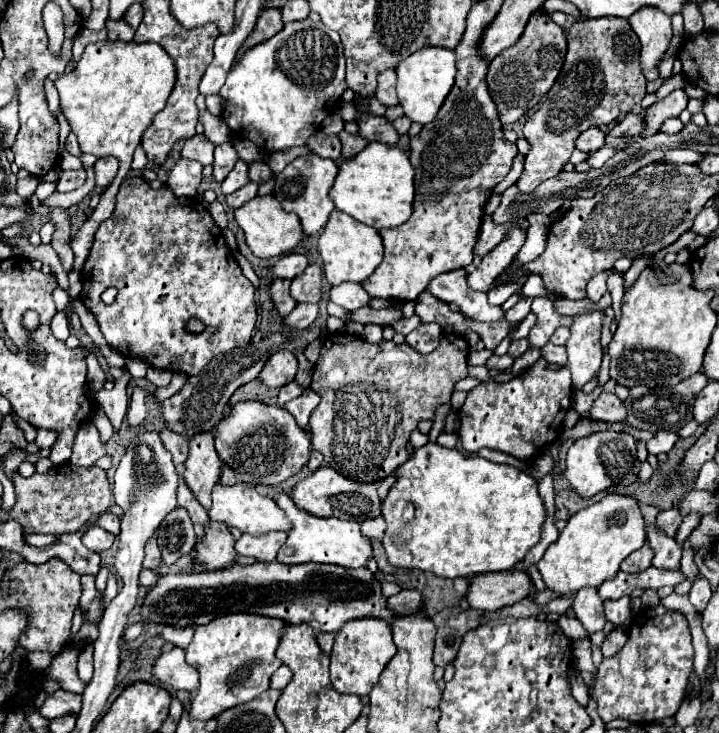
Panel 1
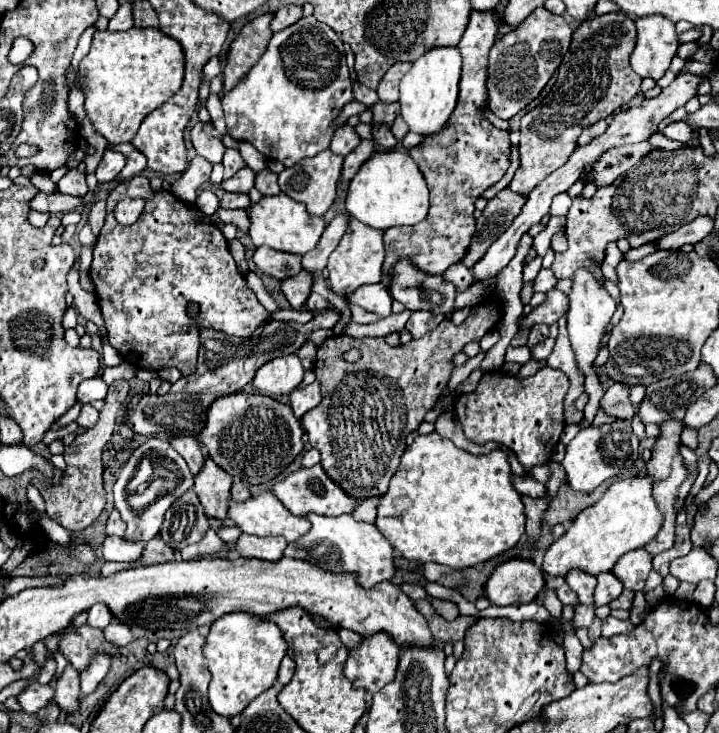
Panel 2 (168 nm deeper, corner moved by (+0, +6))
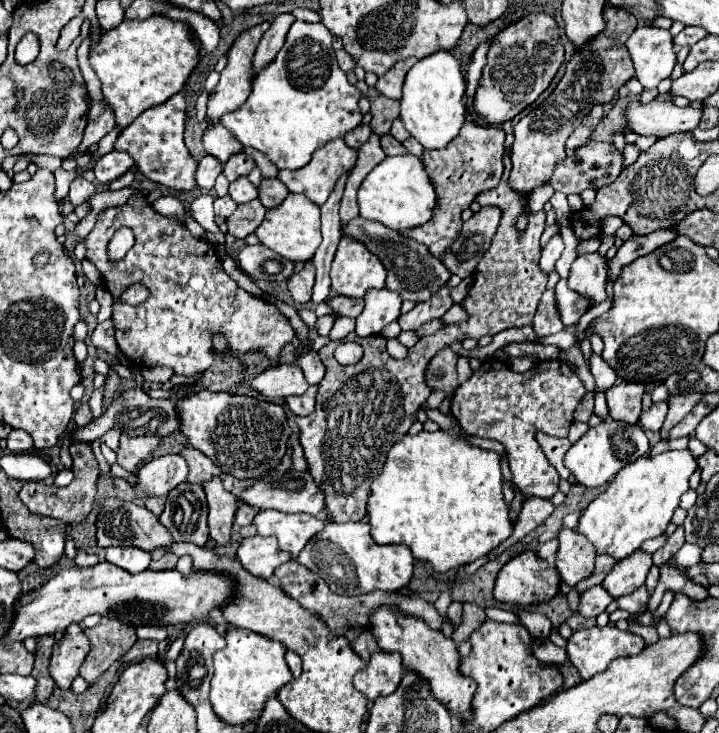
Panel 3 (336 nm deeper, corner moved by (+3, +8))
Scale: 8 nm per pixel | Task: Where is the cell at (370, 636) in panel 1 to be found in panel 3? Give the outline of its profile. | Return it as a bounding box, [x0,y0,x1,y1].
[354,652,404,700]

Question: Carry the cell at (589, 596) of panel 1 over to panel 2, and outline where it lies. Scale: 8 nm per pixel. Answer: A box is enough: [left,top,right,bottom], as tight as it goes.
[565,570,595,604]

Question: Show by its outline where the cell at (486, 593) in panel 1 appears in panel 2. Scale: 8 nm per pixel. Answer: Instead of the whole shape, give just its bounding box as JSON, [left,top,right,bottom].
[485,560,545,606]

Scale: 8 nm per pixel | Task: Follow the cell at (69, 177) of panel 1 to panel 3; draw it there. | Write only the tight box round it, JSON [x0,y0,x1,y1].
[68,178,96,206]

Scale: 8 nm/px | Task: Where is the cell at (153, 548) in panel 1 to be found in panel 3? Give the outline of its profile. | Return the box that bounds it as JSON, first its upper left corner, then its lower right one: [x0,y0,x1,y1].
[150,554,178,570]

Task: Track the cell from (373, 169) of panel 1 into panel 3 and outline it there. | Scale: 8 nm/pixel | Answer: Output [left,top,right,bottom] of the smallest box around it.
[358,154,436,230]

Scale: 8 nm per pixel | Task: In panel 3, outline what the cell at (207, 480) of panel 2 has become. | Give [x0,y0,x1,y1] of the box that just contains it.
[204,478,238,546]

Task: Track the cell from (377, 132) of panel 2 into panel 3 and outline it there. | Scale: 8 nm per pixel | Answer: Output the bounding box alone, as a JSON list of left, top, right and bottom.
[382,134,408,156]

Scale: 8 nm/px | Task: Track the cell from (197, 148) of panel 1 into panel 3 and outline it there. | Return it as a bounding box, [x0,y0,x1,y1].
[202,124,242,164]

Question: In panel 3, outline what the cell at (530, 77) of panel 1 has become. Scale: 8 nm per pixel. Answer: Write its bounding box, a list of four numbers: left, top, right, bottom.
[474,12,564,124]

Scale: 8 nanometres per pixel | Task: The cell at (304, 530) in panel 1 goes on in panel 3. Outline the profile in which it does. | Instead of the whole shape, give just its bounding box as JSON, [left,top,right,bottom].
[296,520,414,596]

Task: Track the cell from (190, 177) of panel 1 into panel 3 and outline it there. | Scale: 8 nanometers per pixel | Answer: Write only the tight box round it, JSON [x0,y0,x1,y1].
[196,154,222,190]

